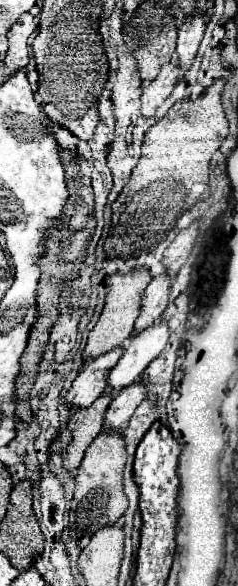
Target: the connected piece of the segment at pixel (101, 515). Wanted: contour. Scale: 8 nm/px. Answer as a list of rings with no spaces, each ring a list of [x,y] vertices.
[[[101,432],[93,444],[87,448],[85,458],[81,462],[81,468],[75,476],[75,498],[69,512],[69,528],[71,532],[83,542],[87,536],[93,536],[99,528],[115,524],[127,510],[129,502],[123,492],[123,468],[127,462],[127,450],[125,450],[125,438],[123,432],[119,434],[107,434]]]

